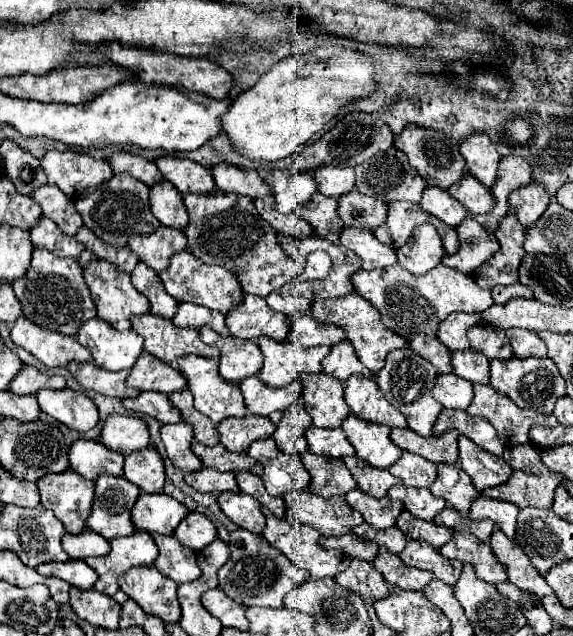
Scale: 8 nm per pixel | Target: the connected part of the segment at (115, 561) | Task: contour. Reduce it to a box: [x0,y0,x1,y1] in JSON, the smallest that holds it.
[85,530,157,596]

